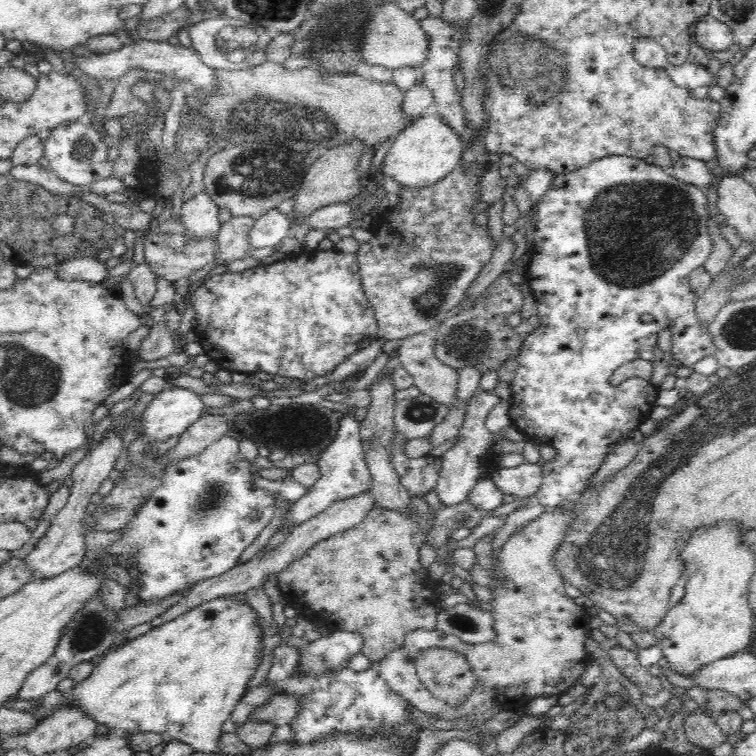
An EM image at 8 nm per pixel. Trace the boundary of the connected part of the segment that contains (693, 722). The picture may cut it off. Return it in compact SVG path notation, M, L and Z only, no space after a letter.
M699 709L685 716L683 727L687 739L706 753L727 741L727 734L721 731L715 719Z

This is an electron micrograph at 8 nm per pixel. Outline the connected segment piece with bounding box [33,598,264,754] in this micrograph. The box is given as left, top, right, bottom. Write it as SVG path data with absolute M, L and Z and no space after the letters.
M218 598L200 604L200 606L192 608L190 612L181 614L174 620L154 627L137 638L119 641L114 648L110 648L108 652L101 656L102 660L96 664L94 671L88 678L84 678L84 680L77 682L70 690L60 692L60 690L56 689L52 690L52 692L48 692L48 694L44 694L40 699L40 706L34 710L33 716L41 723L42 720L46 720L48 716L52 716L54 710L60 708L60 706L66 706L66 704L69 704L69 706L79 706L79 708L81 708L87 716L93 718L98 725L108 726L110 730L127 730L127 732L130 733L156 732L162 734L167 741L180 741L190 745L195 752L218 754L218 752L221 752L220 747L218 747L218 740L220 740L220 734L222 734L222 724L224 724L226 718L231 716L234 707L244 698L246 694L246 684L248 684L248 680L254 676L264 657L264 652L259 652L259 650L262 650L263 639L262 629L259 627L260 622L258 614L248 602L240 603L240 601Z

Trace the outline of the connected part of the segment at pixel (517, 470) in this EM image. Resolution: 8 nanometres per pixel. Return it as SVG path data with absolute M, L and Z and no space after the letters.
M525 462L511 468L498 467L490 477L504 494L534 498L543 483L543 466Z

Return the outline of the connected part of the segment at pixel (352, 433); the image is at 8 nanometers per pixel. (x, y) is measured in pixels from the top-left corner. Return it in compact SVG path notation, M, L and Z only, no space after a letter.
M348 413L339 418L339 426L335 439L330 446L319 455L316 462L321 473L321 477L312 485L312 487L300 499L291 505L288 517L282 526L288 529L296 529L298 525L310 520L313 516L326 510L333 502L356 496L361 492L369 492L371 483L371 474L368 465L363 457L363 446L361 445L360 423L356 421L354 413Z

